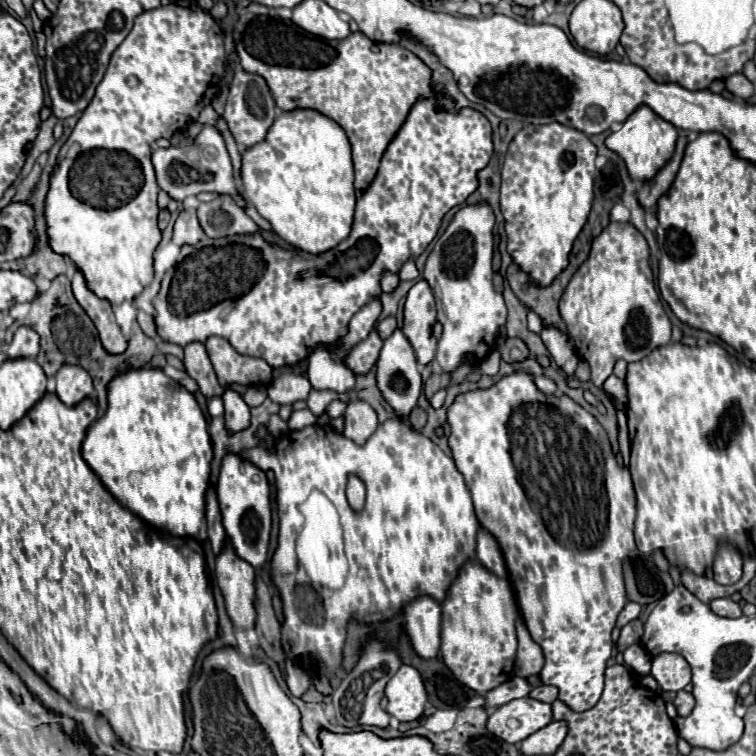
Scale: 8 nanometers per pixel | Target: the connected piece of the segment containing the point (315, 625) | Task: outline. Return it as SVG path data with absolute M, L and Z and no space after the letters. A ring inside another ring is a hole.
M398 416L380 424L374 436L364 446L354 444L352 440L338 434L330 426L314 424L296 432L288 432L276 442L274 450L264 450L260 446L254 450L242 450L242 456L252 460L262 470L272 470L278 486L279 531L276 552L270 562L270 568L272 568L272 584L278 590L284 606L282 650L288 658L314 654L330 670L340 670L342 648L346 642L346 624L350 616L376 624L396 616L396 612L402 608L404 602L410 602L420 594L428 594L434 596L438 602L444 602L448 588L452 586L452 580L456 580L462 564L466 564L468 560L476 560L478 518L474 514L472 498L462 474L456 470L454 460L450 456L446 456L430 438L410 428ZM350 474L356 474L366 486L366 506L362 512L354 512L346 500L346 482ZM312 490L322 490L340 514L344 544L342 548L344 556L348 558L348 572L342 588L328 588L312 582L303 567L298 567L296 571L296 565L301 566L296 554L296 538L304 524L304 517L298 510L298 504L304 502L308 498L308 492Z

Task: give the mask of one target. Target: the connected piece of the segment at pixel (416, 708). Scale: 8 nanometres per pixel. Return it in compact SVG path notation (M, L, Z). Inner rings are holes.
M404 664L388 682L386 698L386 712L396 716L400 722L412 722L422 717L428 704L428 695L420 672Z

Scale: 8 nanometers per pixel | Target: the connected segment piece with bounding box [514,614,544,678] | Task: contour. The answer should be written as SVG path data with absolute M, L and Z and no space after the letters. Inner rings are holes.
M520 614L516 618L516 632L518 632L518 656L516 656L514 672L522 678L528 678L542 670L544 654L542 654L542 648L530 638Z

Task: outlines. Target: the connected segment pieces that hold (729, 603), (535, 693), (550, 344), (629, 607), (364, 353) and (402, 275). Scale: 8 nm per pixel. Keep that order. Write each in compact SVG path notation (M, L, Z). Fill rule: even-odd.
M718 598L718 600L712 600L710 602L710 608L712 608L712 612L714 614L718 614L718 616L742 616L742 608L734 602L734 600L730 600L730 598Z
M544 684L542 686L536 686L536 688L532 688L530 698L536 698L540 702L552 704L558 698L558 688L556 686L544 686Z
M548 326L542 328L540 338L544 340L544 344L546 344L546 348L550 350L552 358L556 360L556 364L558 364L568 376L574 376L576 364L578 364L578 356L576 356L576 350L574 350L570 338L568 338L564 332L560 332L558 328L548 328Z
M628 602L628 604L624 606L624 610L620 612L620 616L618 616L618 622L616 622L616 626L618 626L618 628L626 626L626 624L628 624L630 620L638 618L638 614L640 614L640 606L638 606L638 604L632 604L632 602Z
M372 330L366 340L362 340L360 344L356 344L352 348L352 352L346 358L346 366L350 370L354 370L354 374L366 374L378 360L380 348L382 348L382 340L380 340L378 332Z
M410 259L408 262L402 265L400 272L398 273L400 280L413 280L414 278L418 278L420 274L418 274L418 269L416 268L415 259Z

